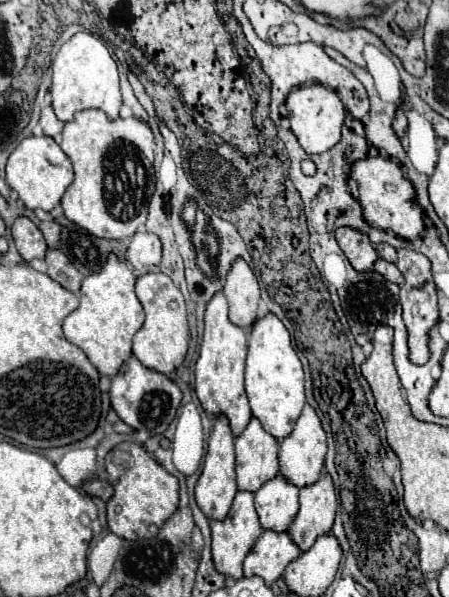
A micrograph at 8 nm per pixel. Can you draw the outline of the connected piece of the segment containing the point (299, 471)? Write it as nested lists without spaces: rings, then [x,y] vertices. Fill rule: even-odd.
[[[306,405],[300,419],[294,425],[294,431],[286,439],[282,439],[278,445],[280,475],[286,477],[286,481],[296,485],[298,489],[302,489],[306,485],[314,485],[314,481],[318,481],[318,477],[322,475],[324,455],[326,455],[326,433],[320,425],[316,411],[310,405]]]

